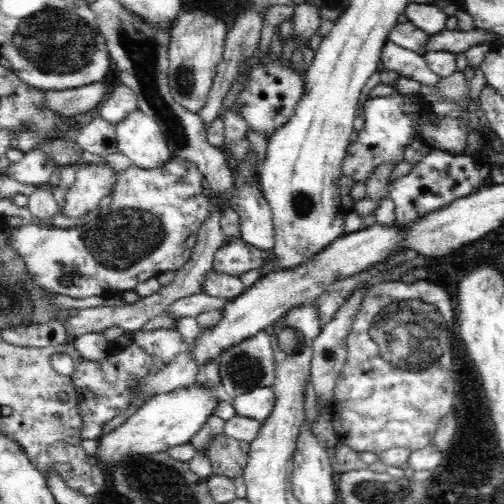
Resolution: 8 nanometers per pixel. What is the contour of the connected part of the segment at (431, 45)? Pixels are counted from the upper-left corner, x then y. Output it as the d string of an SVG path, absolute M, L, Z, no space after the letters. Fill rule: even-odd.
M473 26L469 31L444 29L441 33L430 35L430 40L424 46L422 55L426 51L446 51L456 55L468 50L468 48L478 46L478 44L484 44L484 42L498 42L500 38L500 35L490 33L476 26Z

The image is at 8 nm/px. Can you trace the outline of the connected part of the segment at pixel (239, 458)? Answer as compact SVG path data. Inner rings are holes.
M223 432L207 444L205 455L211 462L214 475L234 480L244 474L249 461L249 442L230 438Z

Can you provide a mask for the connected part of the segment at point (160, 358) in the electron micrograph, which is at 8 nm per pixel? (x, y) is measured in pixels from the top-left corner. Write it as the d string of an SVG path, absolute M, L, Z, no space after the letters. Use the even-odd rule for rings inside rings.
M160 328L159 330L138 330L130 334L134 343L159 364L170 362L178 356L185 347L182 335L175 328Z

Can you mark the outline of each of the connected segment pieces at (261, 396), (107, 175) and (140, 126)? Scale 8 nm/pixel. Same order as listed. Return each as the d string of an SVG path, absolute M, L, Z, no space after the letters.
M257 386L233 398L232 407L236 409L236 415L258 420L262 424L274 409L275 398L272 387Z
M108 162L105 165L81 163L75 181L66 190L66 204L62 207L63 215L68 218L80 218L100 204L100 200L113 190L114 170Z
M139 108L115 124L119 152L128 156L132 166L159 167L172 156L157 122Z

